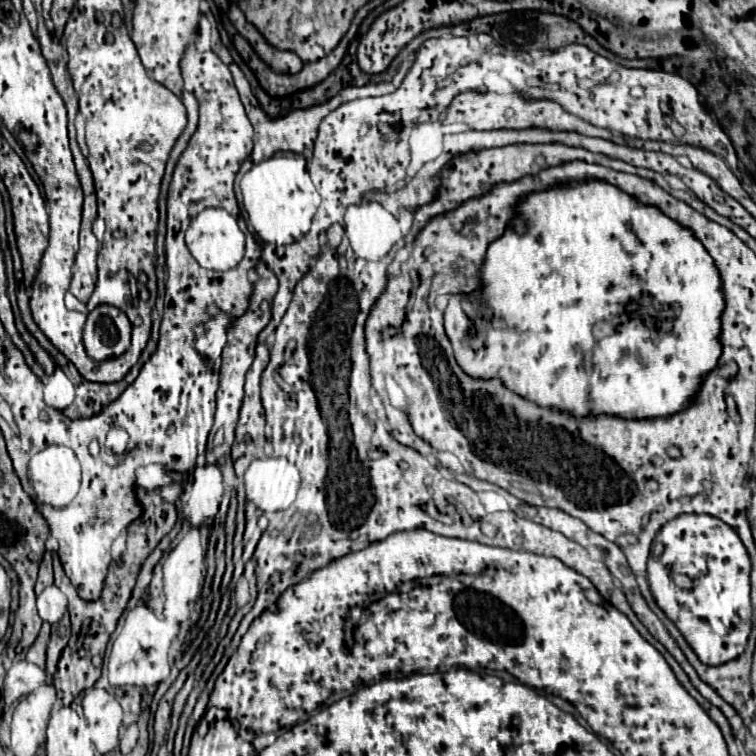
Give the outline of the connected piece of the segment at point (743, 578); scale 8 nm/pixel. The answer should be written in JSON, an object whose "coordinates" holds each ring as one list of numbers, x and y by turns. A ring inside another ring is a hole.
{"coordinates":[[682,514,662,526,652,542,648,582,656,604,676,624,682,636,704,664,718,666,740,656,752,628,750,604,750,558,738,534,722,520,708,514]]}

